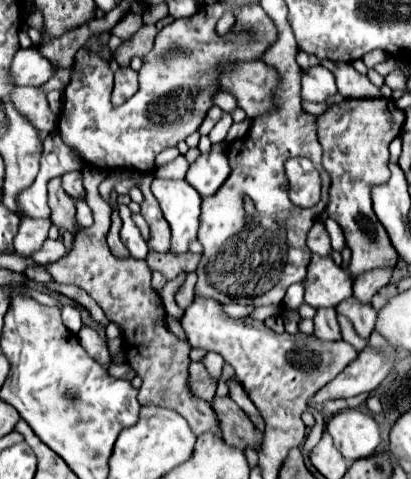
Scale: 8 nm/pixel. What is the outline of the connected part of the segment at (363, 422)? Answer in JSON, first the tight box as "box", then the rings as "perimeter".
{"box":[327,408,381,462],"perimeter":[[[357,408],[341,410],[335,414],[327,424],[327,432],[333,436],[337,450],[349,462],[371,456],[381,444],[379,424],[375,422],[373,414],[361,412]]]}

